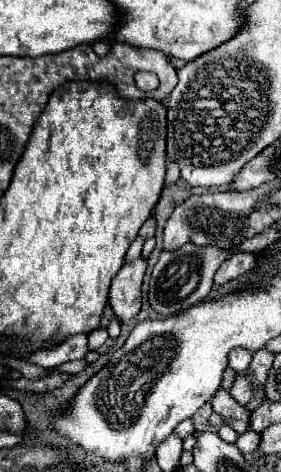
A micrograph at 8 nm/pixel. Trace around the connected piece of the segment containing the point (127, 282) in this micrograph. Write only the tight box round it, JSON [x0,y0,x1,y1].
[108,257,146,323]

